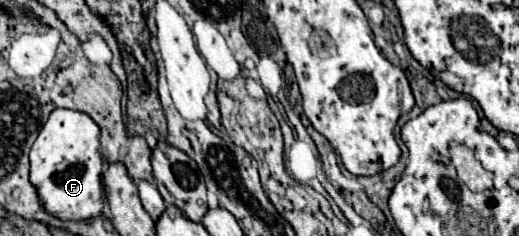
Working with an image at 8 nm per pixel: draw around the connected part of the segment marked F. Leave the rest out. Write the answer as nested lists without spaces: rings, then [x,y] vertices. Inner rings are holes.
[[[53,109],[47,123],[39,131],[39,137],[35,139],[29,159],[31,159],[31,183],[37,187],[45,209],[59,219],[89,219],[97,217],[103,213],[103,183],[101,183],[101,173],[103,173],[103,159],[99,155],[99,127],[97,123],[73,109]]]

